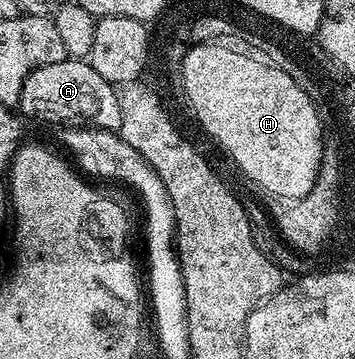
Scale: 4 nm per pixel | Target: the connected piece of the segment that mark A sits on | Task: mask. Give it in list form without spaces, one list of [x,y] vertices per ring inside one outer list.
[[[67,58],[63,62],[39,66],[25,79],[19,112],[22,112],[22,117],[38,116],[41,120],[58,120],[61,126],[82,124],[117,132],[121,126],[117,93],[118,89],[108,84],[84,59]]]

